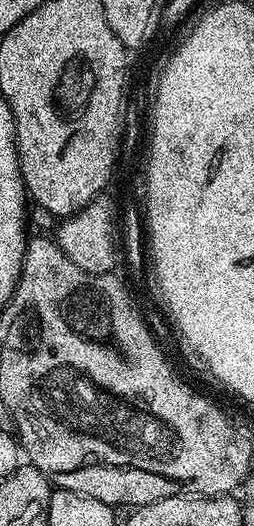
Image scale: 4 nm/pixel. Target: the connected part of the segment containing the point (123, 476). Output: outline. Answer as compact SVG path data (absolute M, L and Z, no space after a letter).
M84 463L84 465L78 465L78 467L70 469L70 471L60 471L60 473L48 471L46 473L46 469L41 469L40 472L46 476L49 483L57 488L82 493L86 497L94 497L94 501L107 503L113 509L120 507L135 509L144 507L148 503L153 503L159 499L176 495L172 491L174 475L144 469L142 463L138 463L138 465L134 465L134 463L110 463L105 467L99 467L97 463Z

